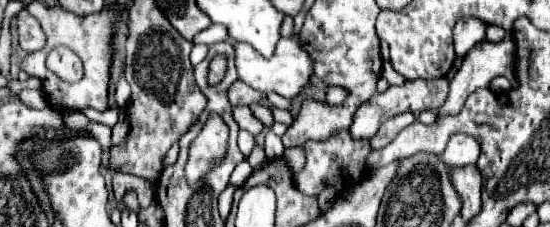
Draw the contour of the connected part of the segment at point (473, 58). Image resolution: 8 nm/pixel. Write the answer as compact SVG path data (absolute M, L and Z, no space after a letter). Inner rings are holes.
M511 33L505 35L505 39L501 43L489 43L489 41L481 41L477 43L467 55L465 61L461 65L461 69L457 71L457 75L453 77L451 85L449 85L449 97L447 101L441 105L441 109L437 111L437 121L445 115L457 115L465 103L465 99L479 87L489 87L489 81L497 75L503 75L507 79L511 79L513 75L513 63L515 63L515 41L511 37ZM501 47L501 49L497 49Z

